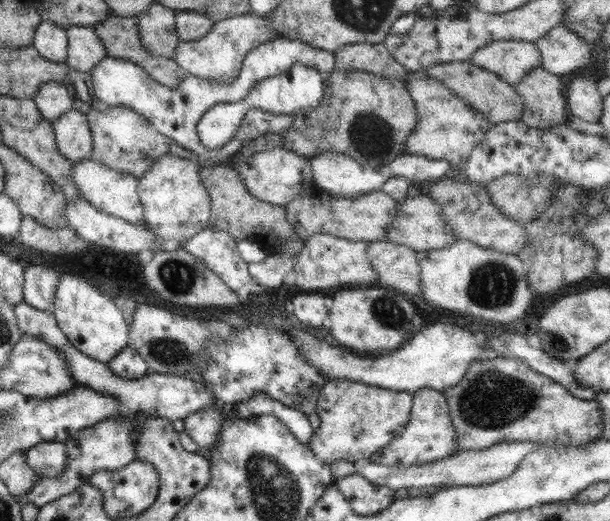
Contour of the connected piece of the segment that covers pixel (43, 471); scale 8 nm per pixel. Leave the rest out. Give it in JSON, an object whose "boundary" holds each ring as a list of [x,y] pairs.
{"boundary":[[[45,441],[25,451],[27,465],[38,477],[59,478],[66,468],[66,445]]]}

